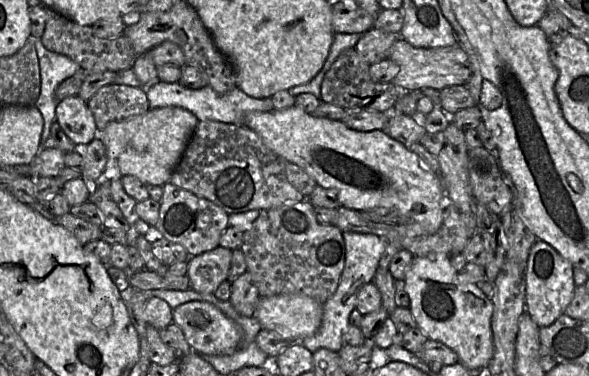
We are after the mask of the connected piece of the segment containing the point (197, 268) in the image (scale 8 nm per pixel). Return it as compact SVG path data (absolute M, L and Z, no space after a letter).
M217 248L187 260L187 276L191 290L202 294L214 294L219 285L228 278L232 250Z

